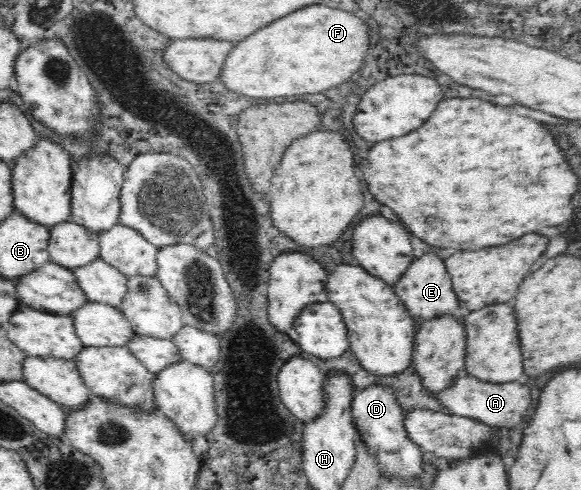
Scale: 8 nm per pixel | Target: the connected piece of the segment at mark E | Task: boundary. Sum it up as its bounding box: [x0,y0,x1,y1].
[392,251,465,325]

